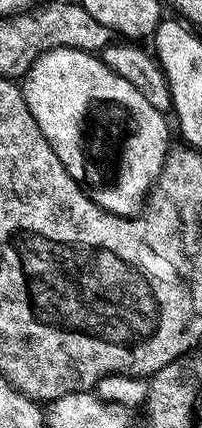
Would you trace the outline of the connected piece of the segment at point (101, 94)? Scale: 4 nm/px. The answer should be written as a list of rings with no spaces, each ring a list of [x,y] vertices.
[[[64,47],[58,51],[44,52],[38,58],[37,64],[33,66],[23,80],[25,100],[35,117],[35,121],[39,121],[39,129],[43,129],[43,133],[48,137],[50,145],[55,149],[59,161],[63,161],[67,173],[71,173],[73,180],[85,188],[89,198],[103,208],[103,210],[109,211],[113,215],[133,217],[140,214],[146,206],[149,193],[157,183],[157,179],[161,175],[161,170],[165,167],[165,160],[169,157],[171,144],[169,144],[168,122],[170,120],[166,116],[160,115],[155,109],[155,105],[151,105],[151,101],[147,101],[147,97],[143,97],[143,93],[139,93],[139,89],[135,89],[135,85],[131,85],[125,80],[124,74],[117,72],[116,75],[101,59],[104,58],[87,51],[76,51],[70,47]]]

